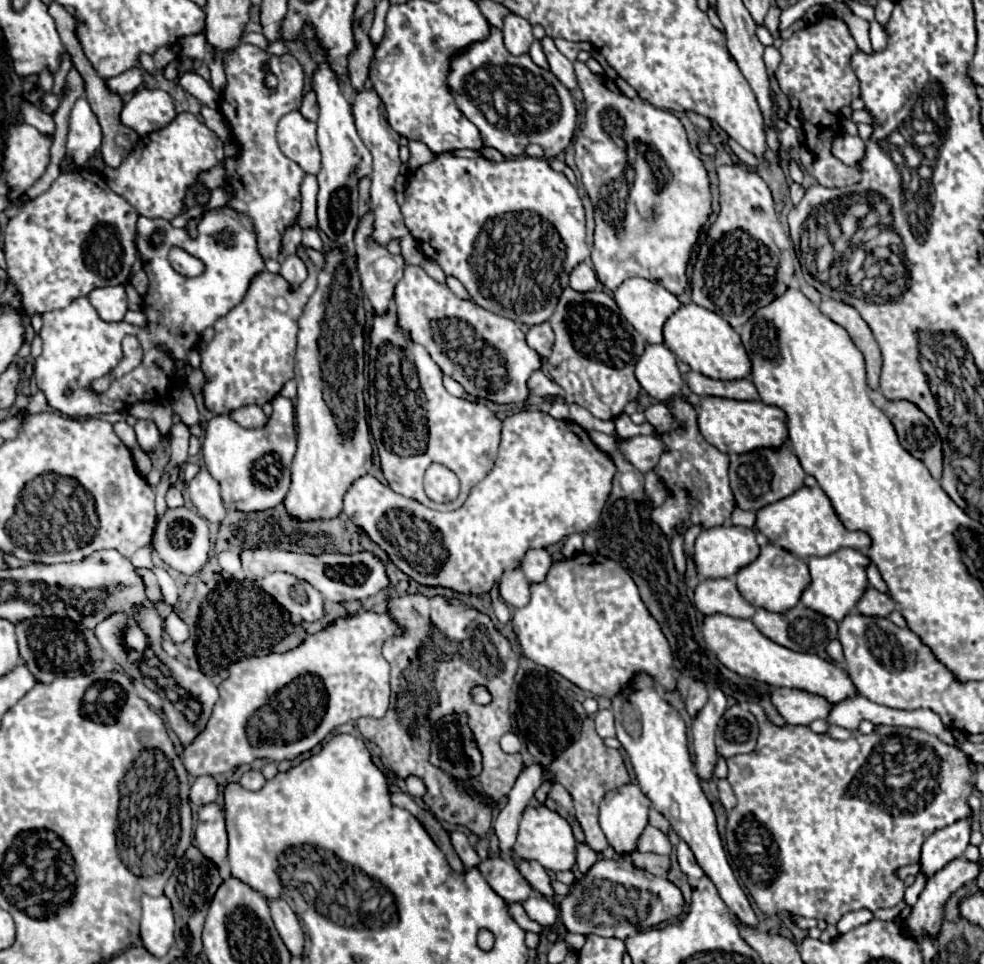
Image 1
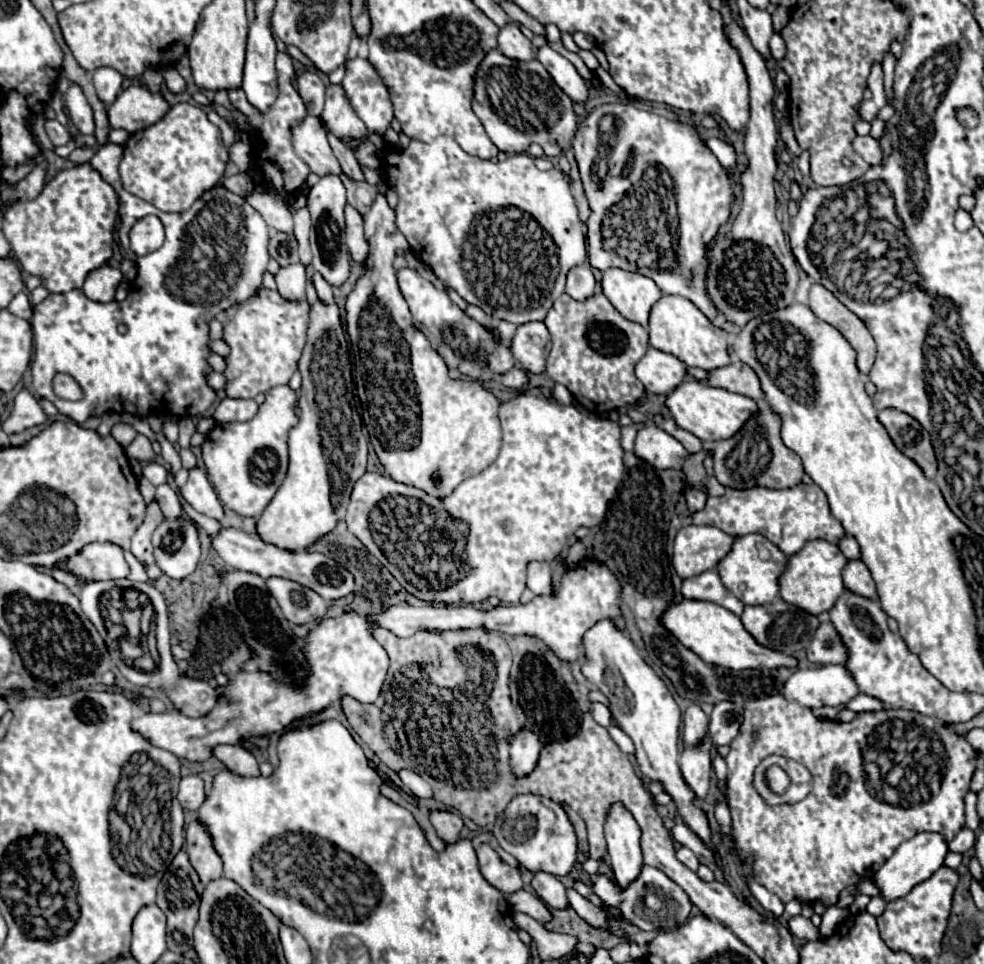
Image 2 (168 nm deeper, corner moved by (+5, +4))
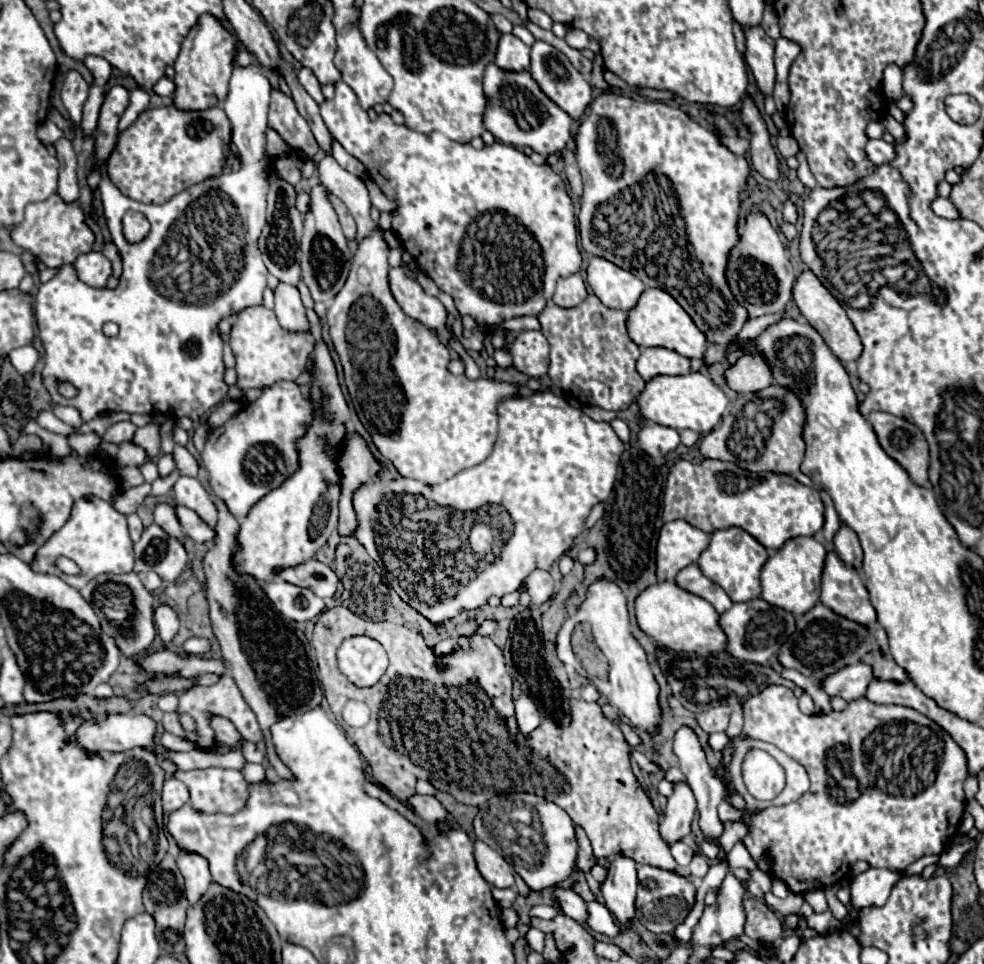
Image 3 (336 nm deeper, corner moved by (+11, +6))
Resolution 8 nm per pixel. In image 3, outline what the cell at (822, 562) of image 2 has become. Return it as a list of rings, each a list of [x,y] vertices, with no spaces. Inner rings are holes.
[[[792,538],[776,550],[762,568],[762,598],[776,604],[794,616],[812,610],[820,600],[820,576],[826,560],[826,546],[816,538]]]

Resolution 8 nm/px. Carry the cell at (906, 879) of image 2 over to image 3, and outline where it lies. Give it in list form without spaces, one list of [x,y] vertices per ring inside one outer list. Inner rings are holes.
[[[868,868],[866,872],[858,874],[852,884],[852,906],[856,910],[866,906],[884,906],[894,884],[904,876],[902,870],[888,870],[888,868]]]

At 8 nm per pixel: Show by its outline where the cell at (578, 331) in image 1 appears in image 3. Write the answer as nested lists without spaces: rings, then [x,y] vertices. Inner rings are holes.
[[[588,294],[588,298],[578,304],[576,308],[560,308],[552,304],[552,300],[546,304],[546,308],[538,316],[540,330],[546,336],[550,344],[550,368],[548,376],[554,386],[562,388],[566,394],[576,398],[584,406],[600,406],[604,410],[626,410],[638,394],[644,390],[646,382],[636,372],[636,360],[640,356],[640,348],[632,342],[628,336],[628,314],[622,310],[606,308],[594,294]]]

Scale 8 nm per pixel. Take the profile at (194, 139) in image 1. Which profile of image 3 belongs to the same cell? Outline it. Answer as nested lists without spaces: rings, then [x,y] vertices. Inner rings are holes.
[[[176,106],[144,110],[138,120],[118,136],[118,144],[106,162],[108,176],[128,198],[144,204],[164,204],[182,190],[218,176],[226,162],[224,146],[228,142],[230,120],[218,106],[196,112],[186,112]]]

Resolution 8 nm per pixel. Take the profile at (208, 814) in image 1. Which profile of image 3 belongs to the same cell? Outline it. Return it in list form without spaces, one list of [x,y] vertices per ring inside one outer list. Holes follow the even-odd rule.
[[[180,850],[178,854],[178,868],[184,876],[184,884],[186,884],[186,894],[190,904],[194,904],[212,884],[212,874],[208,868],[208,860],[204,860],[204,856],[196,856],[196,852],[184,852]]]

